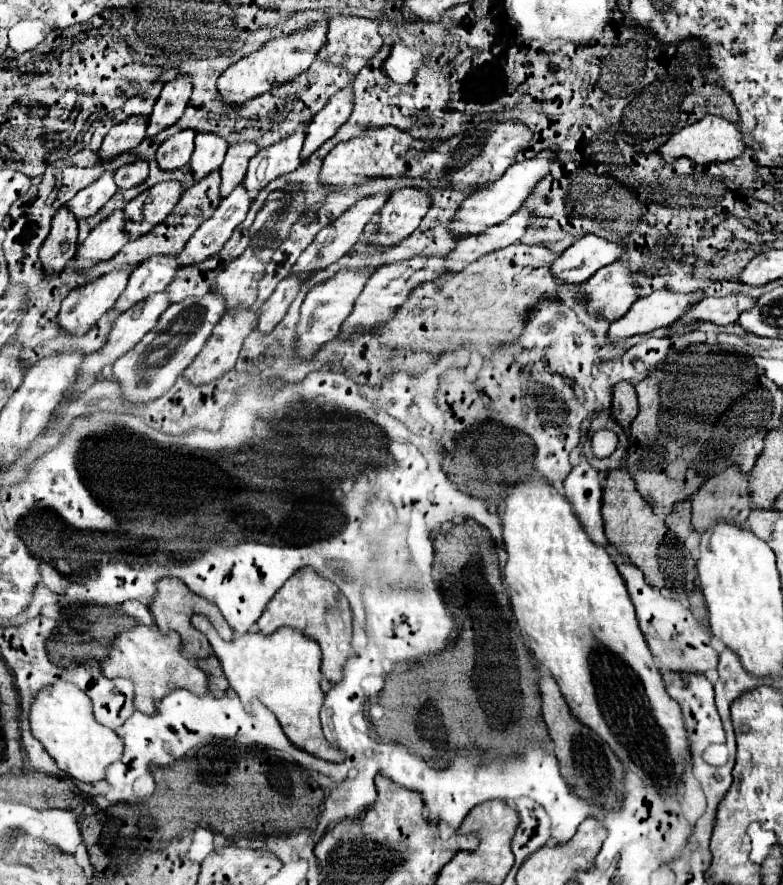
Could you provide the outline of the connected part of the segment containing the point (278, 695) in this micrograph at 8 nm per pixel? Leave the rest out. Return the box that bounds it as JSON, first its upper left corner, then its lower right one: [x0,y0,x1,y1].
[192,616,344,762]

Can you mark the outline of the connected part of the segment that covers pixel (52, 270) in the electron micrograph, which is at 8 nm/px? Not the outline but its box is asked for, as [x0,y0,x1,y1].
[40,206,78,276]

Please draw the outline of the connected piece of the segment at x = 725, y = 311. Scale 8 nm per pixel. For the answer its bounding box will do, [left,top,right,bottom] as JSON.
[680,296,756,326]

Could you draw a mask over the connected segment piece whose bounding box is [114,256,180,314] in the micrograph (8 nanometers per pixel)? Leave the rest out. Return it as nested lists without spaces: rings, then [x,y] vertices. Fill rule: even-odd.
[[[178,256],[150,258],[148,262],[134,268],[130,274],[128,286],[124,288],[124,292],[120,294],[120,298],[114,304],[114,312],[122,314],[122,312],[130,310],[134,304],[144,302],[148,296],[166,290],[178,268],[180,268]]]

